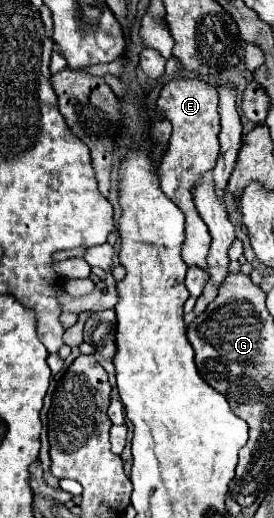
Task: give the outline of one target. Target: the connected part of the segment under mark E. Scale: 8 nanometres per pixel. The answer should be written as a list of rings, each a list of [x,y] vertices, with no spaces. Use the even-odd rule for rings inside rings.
[[[193,77],[193,79],[173,79],[165,83],[161,89],[161,95],[157,99],[159,109],[165,113],[167,121],[173,125],[173,133],[169,139],[169,147],[161,159],[159,175],[161,175],[161,189],[181,211],[185,213],[185,241],[183,241],[183,257],[187,265],[197,265],[207,269],[205,255],[209,251],[211,235],[207,231],[207,225],[197,213],[191,189],[201,181],[201,175],[207,171],[213,171],[217,165],[217,159],[221,155],[219,151],[219,111],[217,111],[219,93],[213,85]]]

